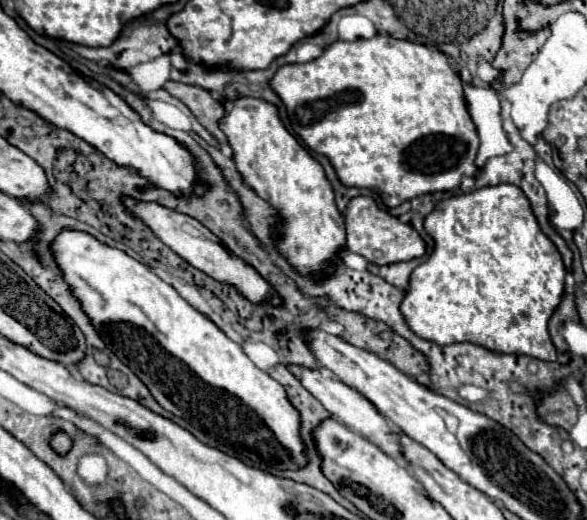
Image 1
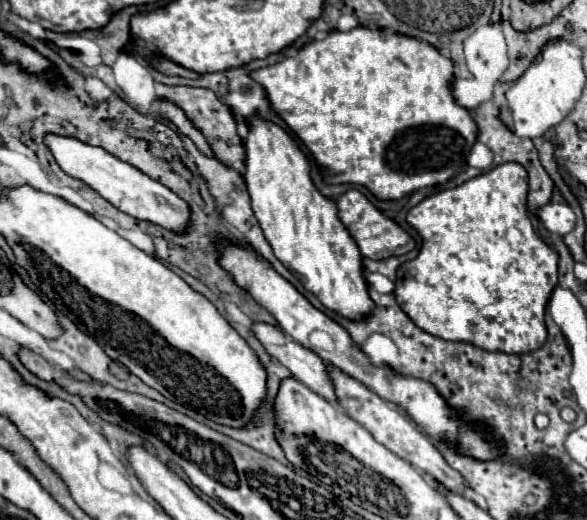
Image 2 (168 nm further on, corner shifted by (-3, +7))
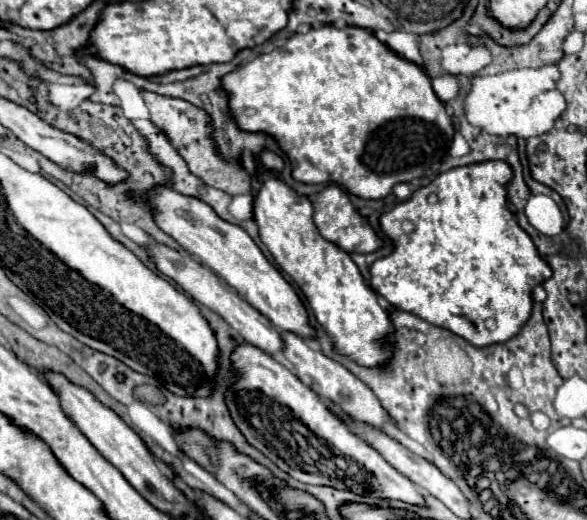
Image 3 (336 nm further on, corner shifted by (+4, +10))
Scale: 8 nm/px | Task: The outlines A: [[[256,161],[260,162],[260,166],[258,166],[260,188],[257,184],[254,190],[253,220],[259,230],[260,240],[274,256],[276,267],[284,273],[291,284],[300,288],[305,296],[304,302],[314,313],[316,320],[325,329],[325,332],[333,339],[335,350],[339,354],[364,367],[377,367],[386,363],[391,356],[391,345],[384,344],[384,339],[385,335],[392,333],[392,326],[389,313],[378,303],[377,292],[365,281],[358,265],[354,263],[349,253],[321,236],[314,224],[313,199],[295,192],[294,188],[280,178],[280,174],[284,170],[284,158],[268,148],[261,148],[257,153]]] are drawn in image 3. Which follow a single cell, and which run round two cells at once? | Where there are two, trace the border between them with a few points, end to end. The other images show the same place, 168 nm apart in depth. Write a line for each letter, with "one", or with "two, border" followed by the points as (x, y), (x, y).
A: one

